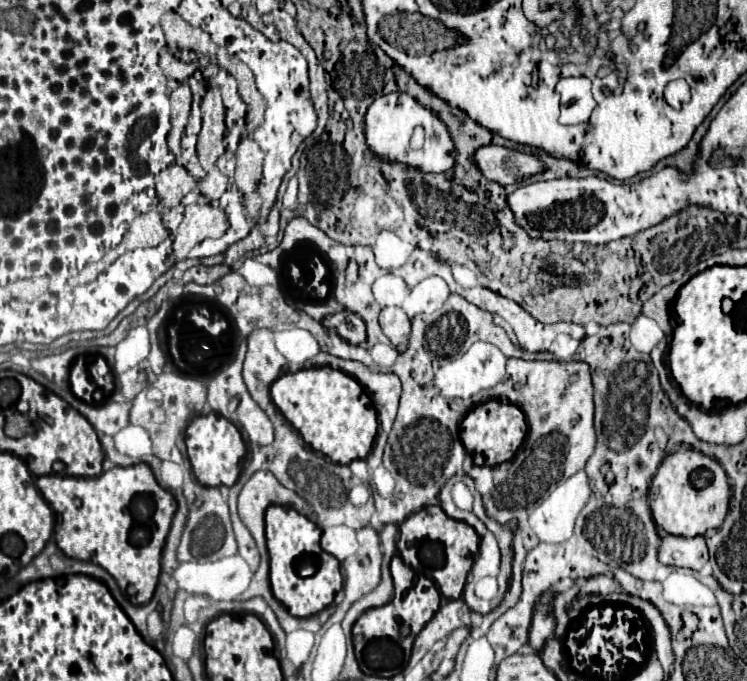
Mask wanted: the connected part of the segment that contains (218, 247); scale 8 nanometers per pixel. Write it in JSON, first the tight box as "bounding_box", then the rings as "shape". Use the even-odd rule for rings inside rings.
{"bounding_box":[196,232,226,258],"shape":[[[224,232],[224,236],[220,236],[220,238],[216,238],[216,240],[208,238],[208,240],[200,242],[200,244],[196,246],[196,258],[214,256],[214,254],[220,254],[220,252],[224,252],[224,250],[226,250],[226,232]]]}

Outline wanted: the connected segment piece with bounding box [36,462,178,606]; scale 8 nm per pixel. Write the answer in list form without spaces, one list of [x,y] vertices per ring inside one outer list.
[[[134,464],[134,466],[114,466],[108,472],[102,472],[96,478],[76,478],[76,476],[40,476],[36,480],[42,496],[48,500],[56,514],[56,526],[54,526],[54,540],[58,548],[76,560],[92,562],[108,570],[122,594],[136,606],[146,604],[158,584],[160,576],[160,558],[162,558],[162,548],[172,524],[172,518],[176,514],[176,500],[170,490],[162,488],[158,480],[154,478],[154,472],[148,464]]]

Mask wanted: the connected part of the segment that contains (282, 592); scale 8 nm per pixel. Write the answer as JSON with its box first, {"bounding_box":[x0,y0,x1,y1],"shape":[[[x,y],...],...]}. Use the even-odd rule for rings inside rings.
{"bounding_box":[266,506,342,616],"shape":[[[270,506],[266,512],[266,540],[270,552],[270,584],[274,596],[288,608],[292,616],[312,616],[334,602],[336,592],[342,588],[340,562],[320,548],[322,530],[310,522],[306,516],[290,506]],[[312,564],[316,568],[314,576],[302,578],[298,572]]]}

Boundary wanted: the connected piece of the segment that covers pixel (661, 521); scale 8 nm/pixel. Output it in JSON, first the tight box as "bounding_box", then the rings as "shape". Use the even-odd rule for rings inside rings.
{"bounding_box":[650,450,730,536],"shape":[[[682,450],[668,454],[660,464],[650,484],[650,508],[656,524],[668,534],[676,536],[702,536],[710,528],[720,528],[728,512],[730,484],[724,468],[716,458],[700,450]]]}

